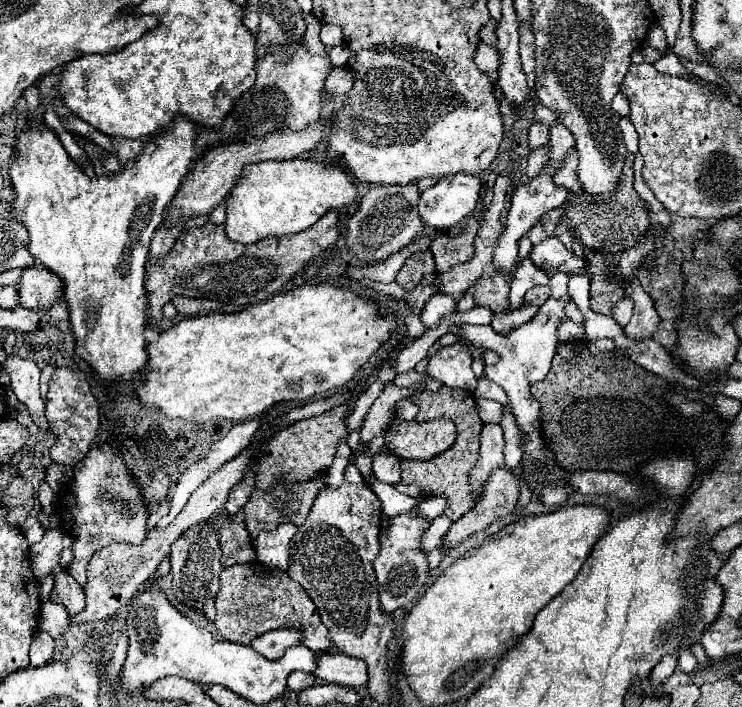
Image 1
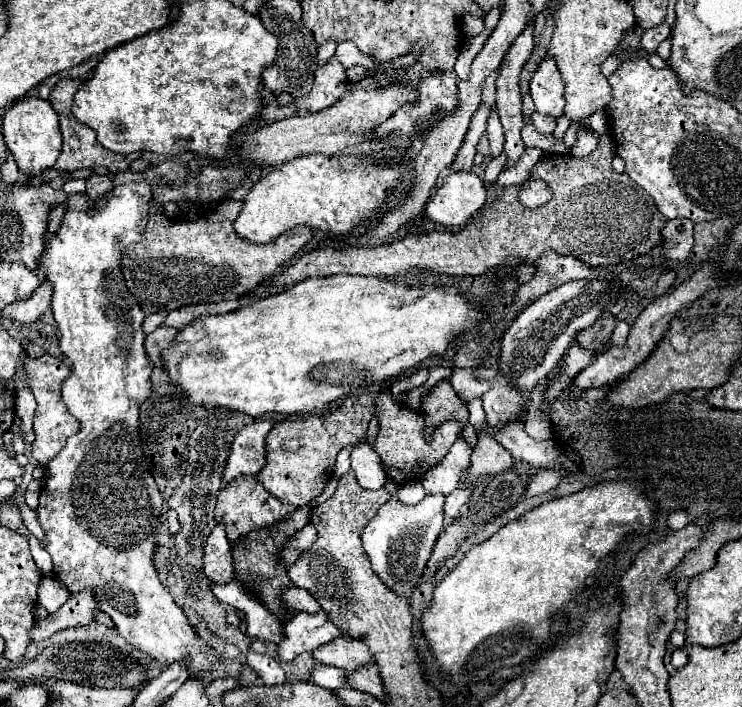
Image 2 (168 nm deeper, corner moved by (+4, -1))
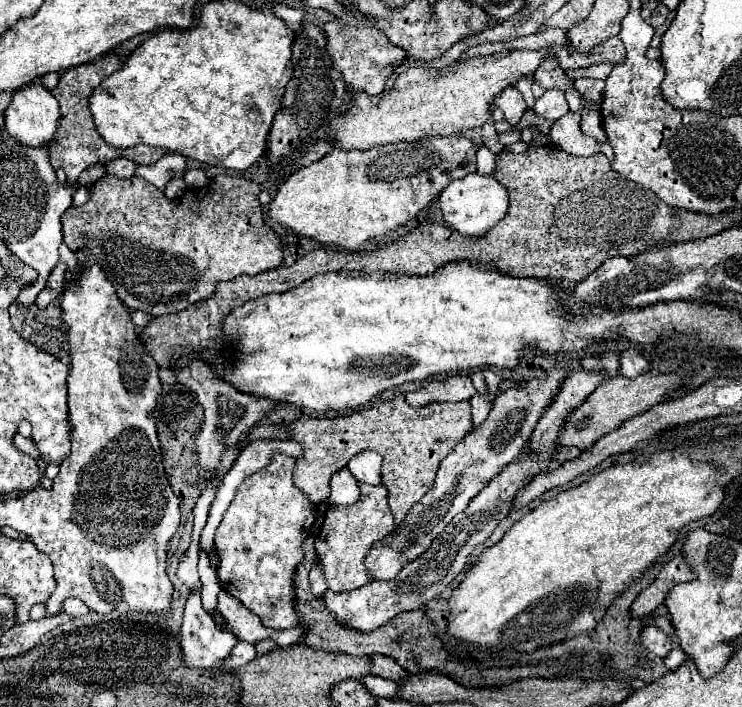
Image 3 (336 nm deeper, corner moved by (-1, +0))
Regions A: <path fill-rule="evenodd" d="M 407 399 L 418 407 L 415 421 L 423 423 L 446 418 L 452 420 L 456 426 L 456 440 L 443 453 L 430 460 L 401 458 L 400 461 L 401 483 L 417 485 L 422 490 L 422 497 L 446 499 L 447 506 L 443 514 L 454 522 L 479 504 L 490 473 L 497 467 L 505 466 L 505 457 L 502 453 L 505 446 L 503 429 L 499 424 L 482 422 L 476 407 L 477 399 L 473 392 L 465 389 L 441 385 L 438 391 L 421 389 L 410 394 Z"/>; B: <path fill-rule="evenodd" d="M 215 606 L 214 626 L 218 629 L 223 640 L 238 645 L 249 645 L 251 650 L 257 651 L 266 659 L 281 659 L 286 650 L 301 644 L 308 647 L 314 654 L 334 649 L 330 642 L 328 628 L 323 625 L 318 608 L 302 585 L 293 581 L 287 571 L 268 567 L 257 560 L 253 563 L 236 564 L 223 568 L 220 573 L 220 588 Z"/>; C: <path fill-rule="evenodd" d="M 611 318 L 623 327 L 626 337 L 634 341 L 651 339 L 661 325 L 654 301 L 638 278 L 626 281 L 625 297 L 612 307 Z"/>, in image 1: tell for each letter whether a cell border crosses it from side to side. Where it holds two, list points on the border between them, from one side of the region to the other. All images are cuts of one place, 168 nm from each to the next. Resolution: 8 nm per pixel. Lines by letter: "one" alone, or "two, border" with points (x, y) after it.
A: two, border (485, 424), (479, 433), (478, 458), (469, 471), (471, 489), (475, 493), (481, 493)
B: two, border (301, 643), (301, 633), (295, 628), (278, 628), (258, 635), (249, 644)
C: two, border (625, 296), (629, 296), (633, 303), (631, 317), (625, 327)

